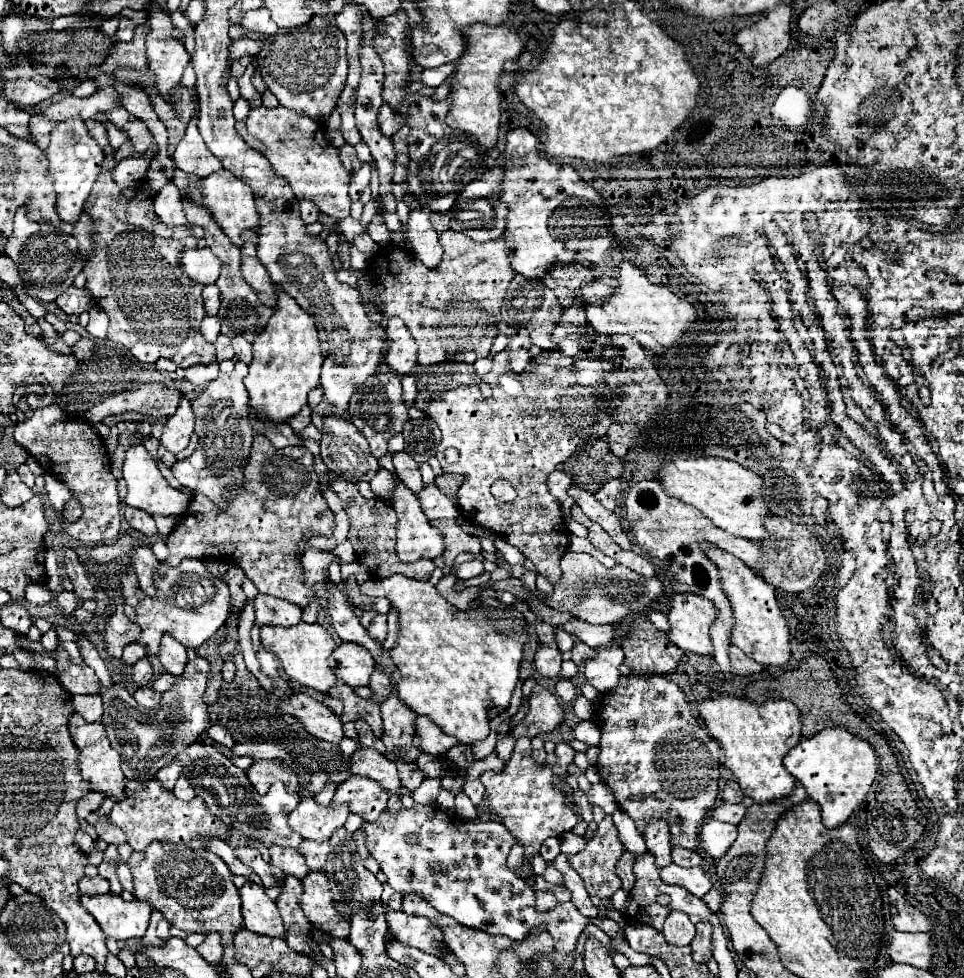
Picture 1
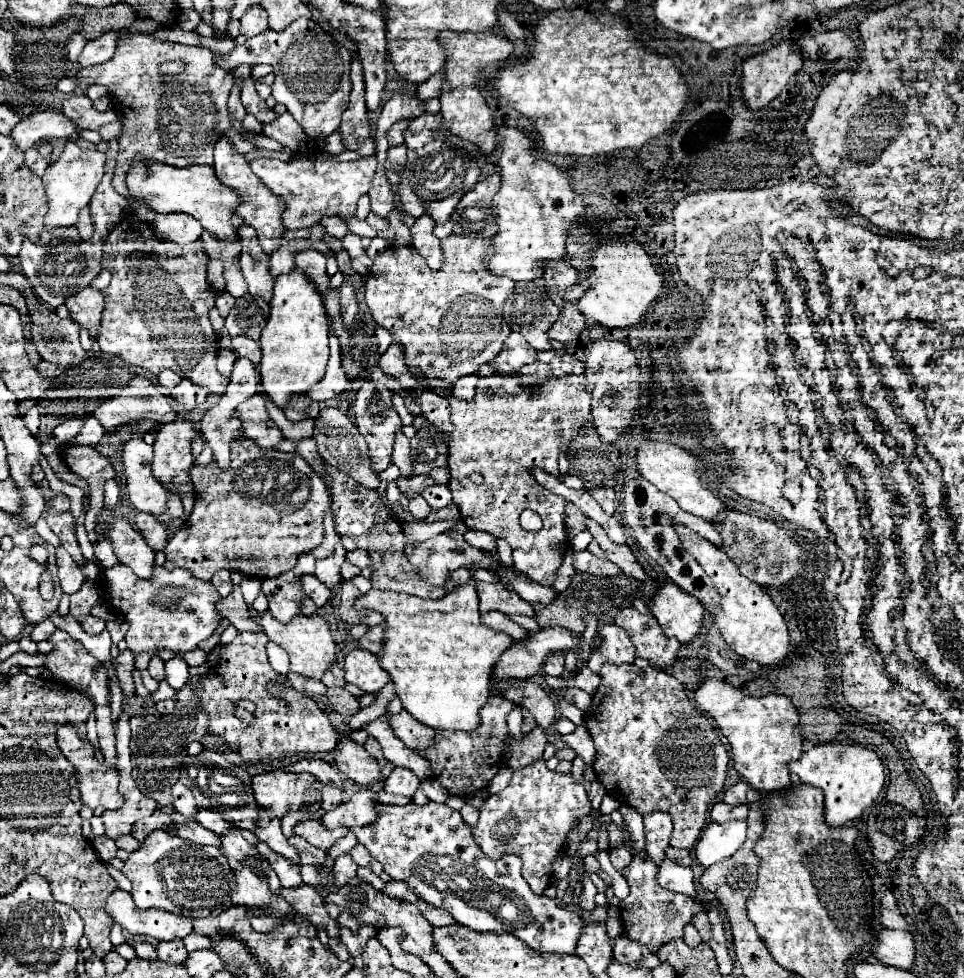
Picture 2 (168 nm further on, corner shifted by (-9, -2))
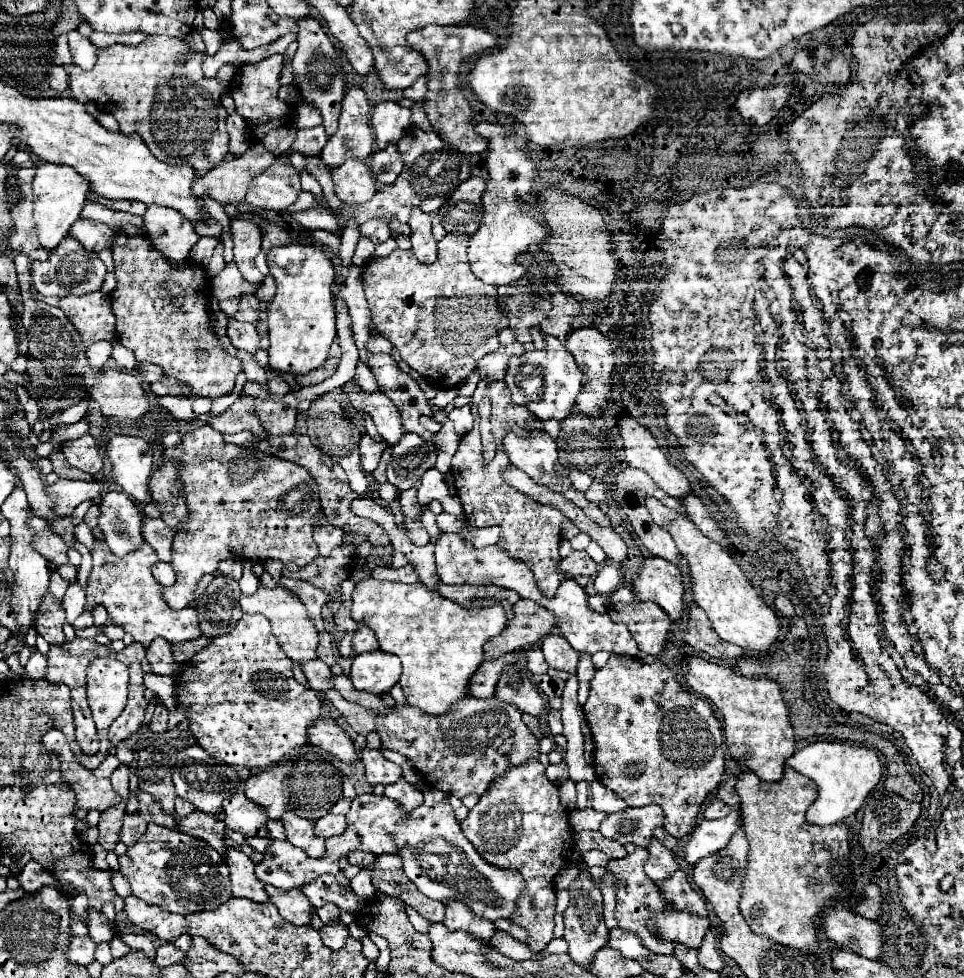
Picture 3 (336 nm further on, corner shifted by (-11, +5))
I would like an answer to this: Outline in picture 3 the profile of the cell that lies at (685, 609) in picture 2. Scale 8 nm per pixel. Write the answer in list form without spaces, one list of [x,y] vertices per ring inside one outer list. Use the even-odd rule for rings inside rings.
[[[648,557],[644,569],[634,579],[634,593],[640,601],[654,601],[660,605],[674,623],[684,615],[684,577],[682,571],[658,557]]]

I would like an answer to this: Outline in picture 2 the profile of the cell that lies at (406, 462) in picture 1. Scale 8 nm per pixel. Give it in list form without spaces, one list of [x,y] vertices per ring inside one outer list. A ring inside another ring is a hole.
[[[402,430],[396,432],[396,442],[394,442],[394,464],[402,470],[402,476],[412,474],[412,460],[410,460],[410,440],[402,434]]]

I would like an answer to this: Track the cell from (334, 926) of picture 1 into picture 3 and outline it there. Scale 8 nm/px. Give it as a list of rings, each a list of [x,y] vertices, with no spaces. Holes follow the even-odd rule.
[[[266,885],[266,891],[270,895],[270,903],[274,903],[280,911],[280,915],[294,923],[294,925],[310,925],[312,921],[312,903],[300,889],[278,889],[272,885]]]

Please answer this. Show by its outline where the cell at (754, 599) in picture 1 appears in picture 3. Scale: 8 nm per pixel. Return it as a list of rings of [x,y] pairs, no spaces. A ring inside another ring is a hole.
[[[646,497],[646,505],[648,505],[648,511],[652,513],[652,519],[674,537],[676,547],[688,559],[690,575],[694,583],[692,587],[694,599],[706,611],[716,633],[724,641],[734,643],[742,649],[768,651],[770,645],[780,635],[780,615],[764,603],[764,599],[758,595],[758,591],[740,571],[740,565],[736,563],[736,559],[720,545],[708,541],[708,537],[704,537],[700,529],[686,515],[670,511],[654,497]]]

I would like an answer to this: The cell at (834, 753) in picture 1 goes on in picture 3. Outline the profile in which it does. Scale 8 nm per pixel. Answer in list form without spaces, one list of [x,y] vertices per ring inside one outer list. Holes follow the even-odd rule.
[[[828,741],[810,743],[804,749],[796,751],[786,761],[786,765],[790,765],[802,775],[808,775],[818,785],[818,797],[806,813],[808,823],[816,825],[834,825],[854,815],[882,777],[882,763],[872,749],[846,743],[828,743]]]

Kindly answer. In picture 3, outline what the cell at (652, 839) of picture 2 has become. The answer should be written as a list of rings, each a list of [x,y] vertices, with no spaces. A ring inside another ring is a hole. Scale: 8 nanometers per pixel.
[[[660,805],[628,807],[620,813],[610,813],[602,821],[600,833],[622,845],[634,843],[638,847],[648,847],[654,837],[654,829],[664,825],[664,811]]]

